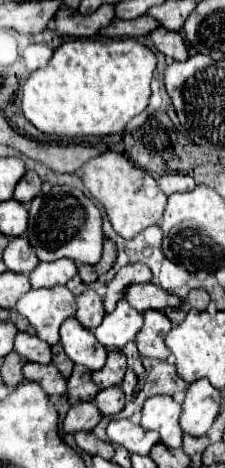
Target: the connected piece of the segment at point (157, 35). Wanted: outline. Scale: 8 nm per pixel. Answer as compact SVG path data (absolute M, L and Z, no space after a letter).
M156 28L154 32L148 34L148 38L152 40L152 44L164 54L170 56L174 60L186 60L188 58L188 48L186 42L182 38L180 32L170 32L166 28Z

